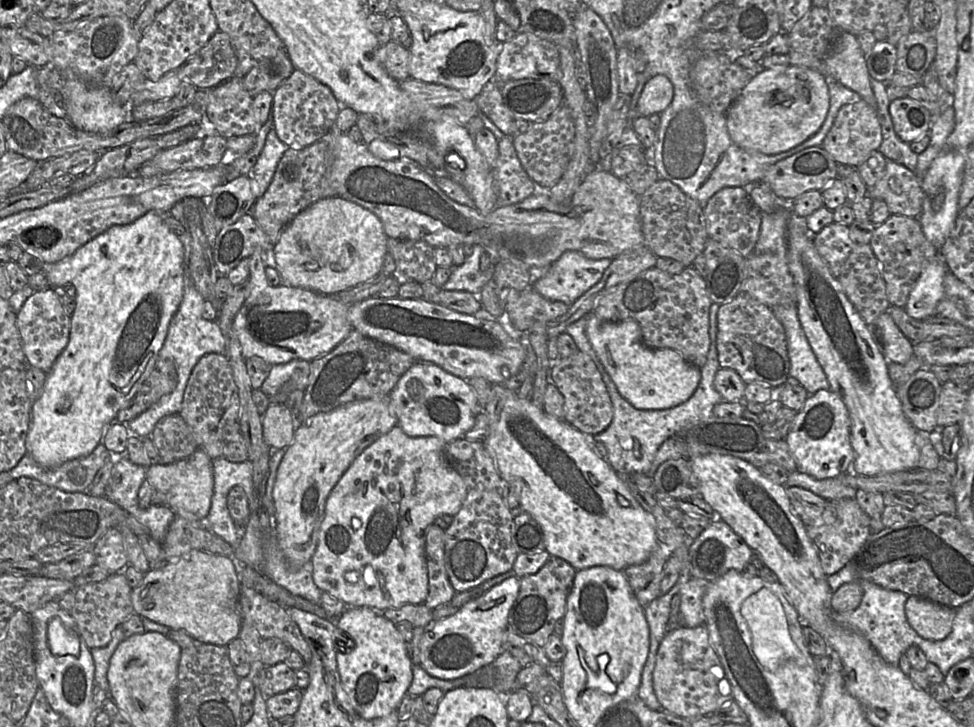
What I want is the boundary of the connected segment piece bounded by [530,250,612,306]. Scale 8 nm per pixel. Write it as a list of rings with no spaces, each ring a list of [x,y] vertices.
[[[567,250],[530,286],[544,298],[561,301],[570,306],[601,279],[611,262],[610,258],[590,259],[579,251]]]

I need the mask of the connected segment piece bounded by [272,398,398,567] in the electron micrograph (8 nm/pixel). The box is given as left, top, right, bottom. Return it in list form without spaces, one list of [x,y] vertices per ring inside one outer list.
[[[388,398],[352,401],[296,424],[293,440],[278,466],[272,492],[275,534],[289,565],[301,567],[312,559],[329,493],[353,460],[396,425],[397,417]]]

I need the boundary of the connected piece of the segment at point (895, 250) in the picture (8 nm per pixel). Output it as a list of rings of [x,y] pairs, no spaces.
[[[891,214],[884,223],[875,227],[870,245],[880,264],[880,270],[886,283],[886,294],[890,306],[904,308],[908,296],[921,275],[922,270],[929,261],[939,256],[939,251],[925,238],[917,218],[897,214]]]

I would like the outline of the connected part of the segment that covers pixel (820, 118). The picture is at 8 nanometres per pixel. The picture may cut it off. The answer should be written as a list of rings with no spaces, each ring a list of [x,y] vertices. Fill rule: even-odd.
[[[804,67],[764,69],[743,88],[727,111],[728,132],[738,146],[775,155],[803,143],[822,127],[830,106],[828,79]]]

